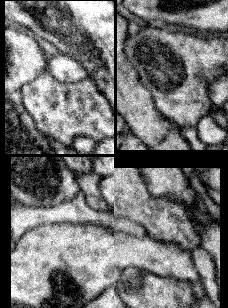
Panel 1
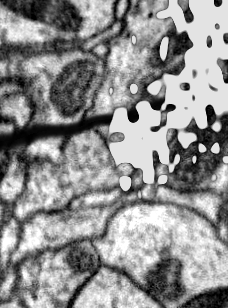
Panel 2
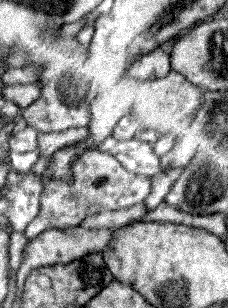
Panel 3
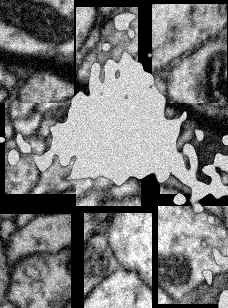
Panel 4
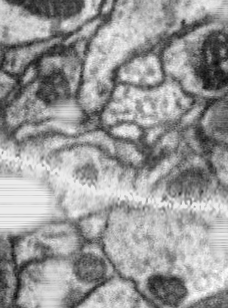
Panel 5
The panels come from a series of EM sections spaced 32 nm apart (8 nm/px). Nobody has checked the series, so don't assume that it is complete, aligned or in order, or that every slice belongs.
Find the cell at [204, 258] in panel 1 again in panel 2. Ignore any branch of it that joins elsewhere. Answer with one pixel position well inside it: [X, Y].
[10, 234]

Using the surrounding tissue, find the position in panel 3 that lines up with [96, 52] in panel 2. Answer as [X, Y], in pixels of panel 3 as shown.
[83, 33]

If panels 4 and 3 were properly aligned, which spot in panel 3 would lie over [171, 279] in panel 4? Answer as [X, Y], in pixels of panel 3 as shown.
[168, 303]

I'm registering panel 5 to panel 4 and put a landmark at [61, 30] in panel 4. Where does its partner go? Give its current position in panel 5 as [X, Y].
[62, 5]

